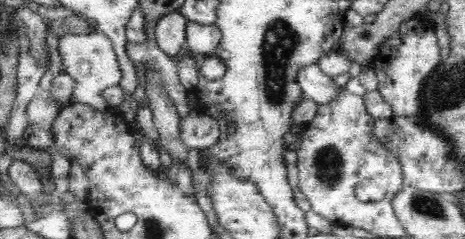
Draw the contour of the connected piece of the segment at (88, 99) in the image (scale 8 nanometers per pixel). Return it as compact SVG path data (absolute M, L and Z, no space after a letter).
M92 31L88 35L70 33L59 39L58 50L63 59L66 73L75 79L74 93L69 101L85 103L99 110L106 109L108 103L102 98L102 91L118 85L123 76L113 41L98 31Z

